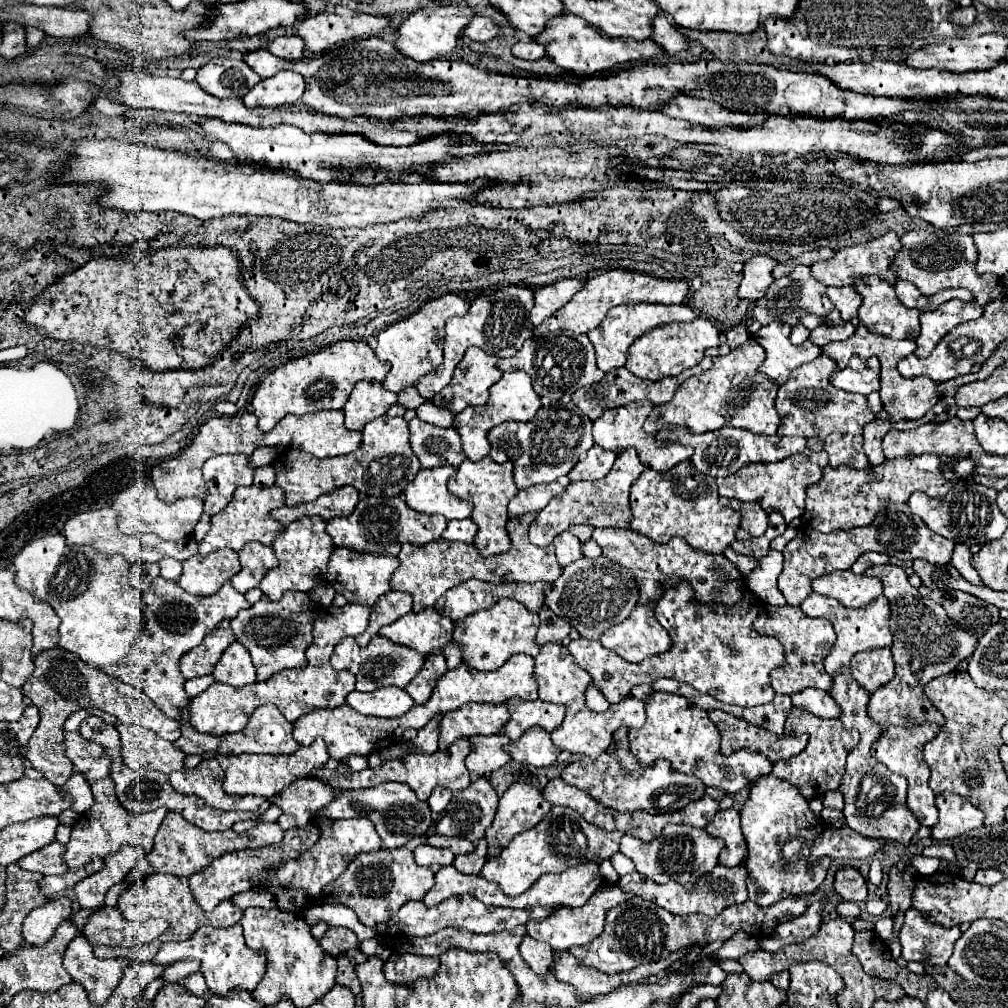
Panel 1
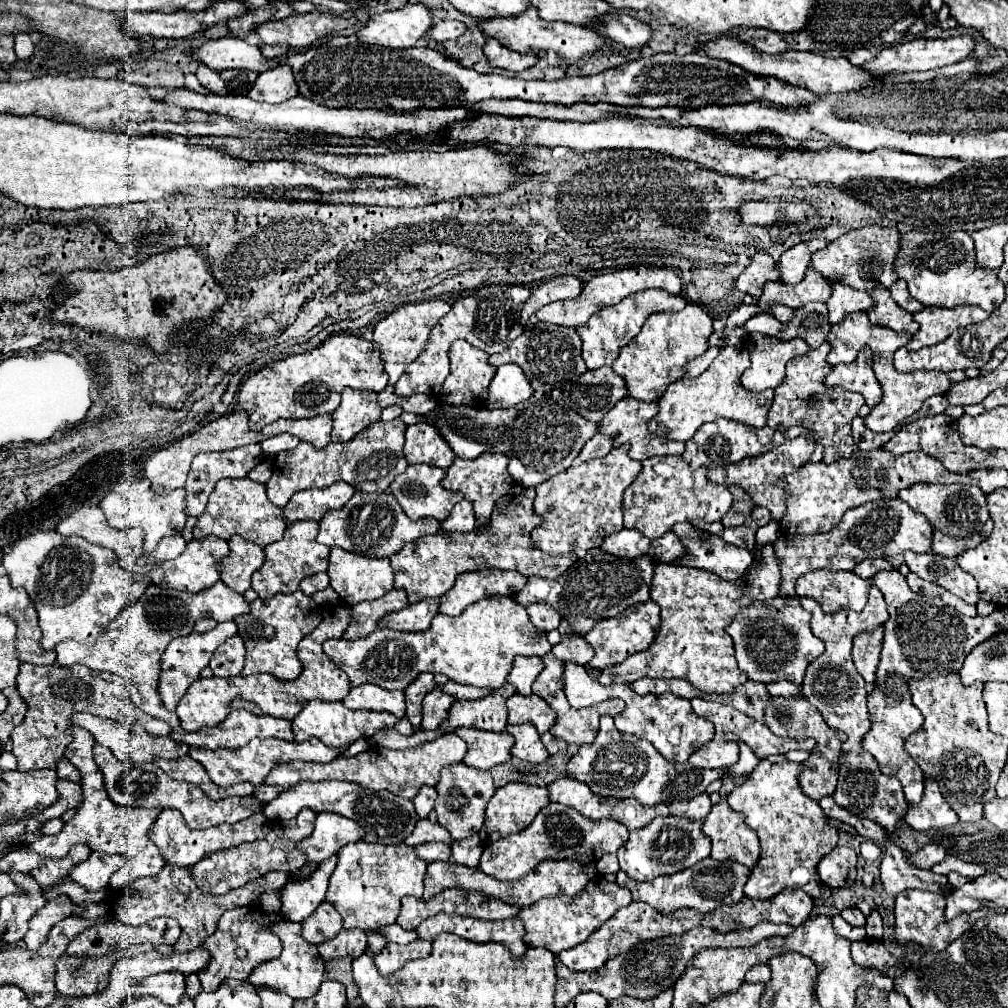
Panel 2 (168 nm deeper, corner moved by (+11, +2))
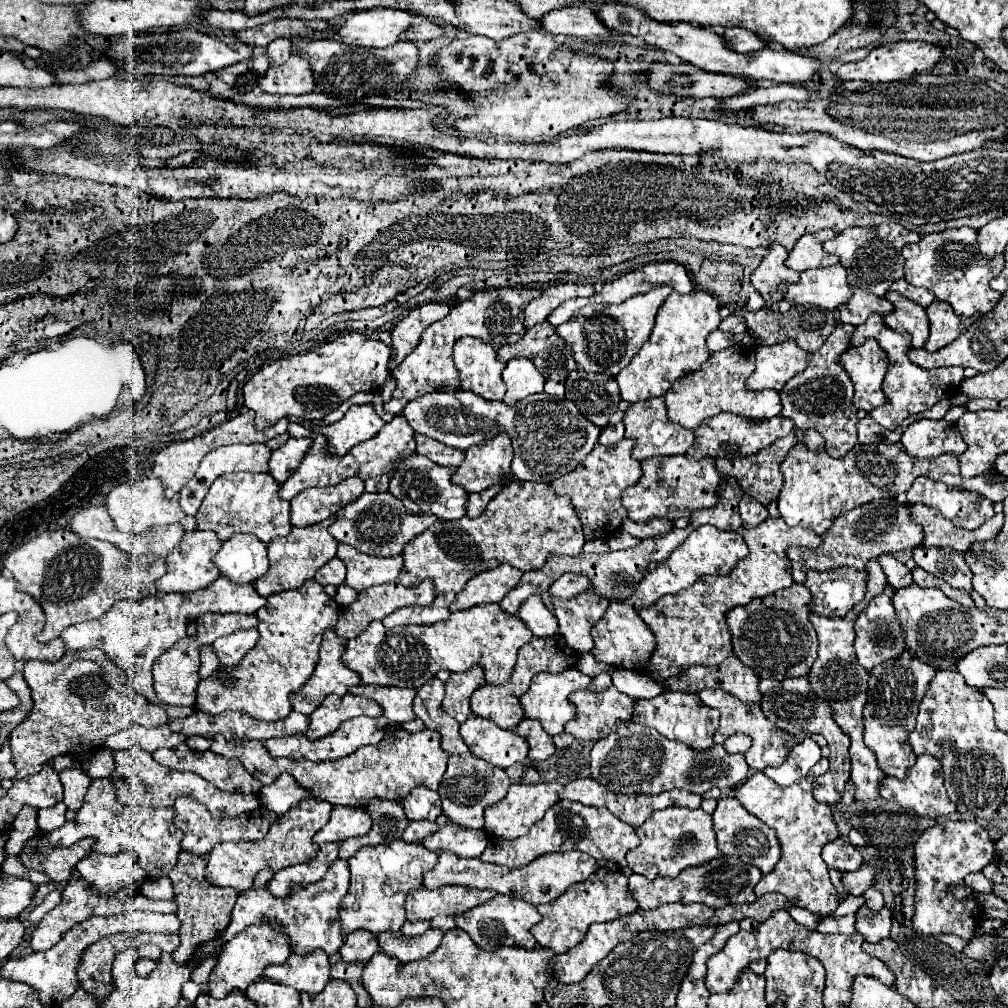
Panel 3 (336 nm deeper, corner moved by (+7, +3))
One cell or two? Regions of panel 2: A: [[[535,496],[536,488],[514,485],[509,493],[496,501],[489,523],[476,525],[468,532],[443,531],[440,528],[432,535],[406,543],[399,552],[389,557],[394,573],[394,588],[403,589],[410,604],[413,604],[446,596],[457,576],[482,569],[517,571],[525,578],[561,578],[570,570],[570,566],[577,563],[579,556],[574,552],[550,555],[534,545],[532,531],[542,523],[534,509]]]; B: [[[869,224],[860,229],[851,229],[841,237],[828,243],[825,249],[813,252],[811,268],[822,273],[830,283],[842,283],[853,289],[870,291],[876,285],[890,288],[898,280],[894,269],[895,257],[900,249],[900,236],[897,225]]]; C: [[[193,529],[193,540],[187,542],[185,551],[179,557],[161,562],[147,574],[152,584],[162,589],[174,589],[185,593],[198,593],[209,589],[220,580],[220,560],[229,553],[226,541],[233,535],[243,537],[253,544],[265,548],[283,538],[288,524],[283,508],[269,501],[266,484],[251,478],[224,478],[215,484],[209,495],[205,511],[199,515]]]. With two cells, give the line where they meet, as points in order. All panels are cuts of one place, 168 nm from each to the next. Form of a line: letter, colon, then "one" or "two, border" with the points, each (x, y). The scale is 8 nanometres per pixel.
A: one
B: one
C: two, border (194, 538), (199, 539), (213, 535), (220, 537), (225, 542)

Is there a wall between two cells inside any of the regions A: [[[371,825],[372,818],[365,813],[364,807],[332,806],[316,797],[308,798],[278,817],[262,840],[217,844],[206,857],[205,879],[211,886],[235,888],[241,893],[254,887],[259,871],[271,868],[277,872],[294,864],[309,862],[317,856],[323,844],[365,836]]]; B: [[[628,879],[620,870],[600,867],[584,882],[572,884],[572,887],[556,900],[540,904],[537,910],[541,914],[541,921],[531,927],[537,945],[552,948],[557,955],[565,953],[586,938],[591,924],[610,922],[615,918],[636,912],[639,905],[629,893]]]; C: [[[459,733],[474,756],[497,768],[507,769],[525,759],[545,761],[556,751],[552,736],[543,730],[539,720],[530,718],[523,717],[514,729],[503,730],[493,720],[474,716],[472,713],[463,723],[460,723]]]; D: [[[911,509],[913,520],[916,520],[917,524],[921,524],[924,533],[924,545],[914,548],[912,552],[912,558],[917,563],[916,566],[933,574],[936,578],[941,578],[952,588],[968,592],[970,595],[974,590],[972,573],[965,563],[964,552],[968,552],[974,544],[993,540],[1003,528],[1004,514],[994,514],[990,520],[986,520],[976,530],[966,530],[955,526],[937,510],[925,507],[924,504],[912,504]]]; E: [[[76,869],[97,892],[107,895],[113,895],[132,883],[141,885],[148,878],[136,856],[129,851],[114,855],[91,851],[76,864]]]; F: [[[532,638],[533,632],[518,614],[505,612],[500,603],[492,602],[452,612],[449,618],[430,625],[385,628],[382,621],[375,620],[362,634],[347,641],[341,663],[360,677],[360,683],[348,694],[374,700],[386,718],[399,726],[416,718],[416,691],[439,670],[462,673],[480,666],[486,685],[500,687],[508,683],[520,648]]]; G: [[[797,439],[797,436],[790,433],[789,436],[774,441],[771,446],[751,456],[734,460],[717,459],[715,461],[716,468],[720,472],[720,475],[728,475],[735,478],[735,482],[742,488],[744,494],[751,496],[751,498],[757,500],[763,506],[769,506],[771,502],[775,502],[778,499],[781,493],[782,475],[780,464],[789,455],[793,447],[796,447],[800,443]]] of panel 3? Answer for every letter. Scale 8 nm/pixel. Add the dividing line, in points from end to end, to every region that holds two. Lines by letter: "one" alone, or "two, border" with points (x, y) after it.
A: two, border (334, 806), (328, 819), (312, 836), (312, 842), (318, 847)
B: one
C: two, border (514, 728), (528, 746), (527, 758)
D: two, border (924, 544), (926, 547), (948, 546), (963, 553)
E: one
F: two, border (359, 683), (410, 687), (415, 691)
G: one

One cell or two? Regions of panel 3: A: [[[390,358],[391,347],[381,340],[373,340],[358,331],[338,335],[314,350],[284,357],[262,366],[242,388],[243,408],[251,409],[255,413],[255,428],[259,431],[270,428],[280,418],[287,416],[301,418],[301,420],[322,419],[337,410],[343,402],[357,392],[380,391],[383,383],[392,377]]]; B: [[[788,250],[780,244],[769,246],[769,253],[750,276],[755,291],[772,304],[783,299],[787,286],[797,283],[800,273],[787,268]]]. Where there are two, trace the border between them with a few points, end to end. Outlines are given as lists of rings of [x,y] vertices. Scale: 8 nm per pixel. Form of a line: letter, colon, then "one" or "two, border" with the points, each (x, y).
A: one
B: one

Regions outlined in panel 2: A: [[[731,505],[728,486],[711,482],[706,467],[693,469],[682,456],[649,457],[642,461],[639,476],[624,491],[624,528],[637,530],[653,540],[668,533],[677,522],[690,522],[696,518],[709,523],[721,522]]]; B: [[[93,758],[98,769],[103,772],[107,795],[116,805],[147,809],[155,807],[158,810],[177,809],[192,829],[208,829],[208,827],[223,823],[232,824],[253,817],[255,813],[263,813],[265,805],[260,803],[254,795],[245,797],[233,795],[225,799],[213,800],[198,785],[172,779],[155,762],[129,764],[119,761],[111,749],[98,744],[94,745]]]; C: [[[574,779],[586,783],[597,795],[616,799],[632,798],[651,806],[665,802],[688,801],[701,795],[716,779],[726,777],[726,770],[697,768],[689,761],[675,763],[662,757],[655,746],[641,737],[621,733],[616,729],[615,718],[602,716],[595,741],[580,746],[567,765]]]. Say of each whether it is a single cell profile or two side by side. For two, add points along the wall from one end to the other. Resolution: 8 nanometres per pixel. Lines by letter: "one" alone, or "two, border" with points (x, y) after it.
A: one
B: one
C: one

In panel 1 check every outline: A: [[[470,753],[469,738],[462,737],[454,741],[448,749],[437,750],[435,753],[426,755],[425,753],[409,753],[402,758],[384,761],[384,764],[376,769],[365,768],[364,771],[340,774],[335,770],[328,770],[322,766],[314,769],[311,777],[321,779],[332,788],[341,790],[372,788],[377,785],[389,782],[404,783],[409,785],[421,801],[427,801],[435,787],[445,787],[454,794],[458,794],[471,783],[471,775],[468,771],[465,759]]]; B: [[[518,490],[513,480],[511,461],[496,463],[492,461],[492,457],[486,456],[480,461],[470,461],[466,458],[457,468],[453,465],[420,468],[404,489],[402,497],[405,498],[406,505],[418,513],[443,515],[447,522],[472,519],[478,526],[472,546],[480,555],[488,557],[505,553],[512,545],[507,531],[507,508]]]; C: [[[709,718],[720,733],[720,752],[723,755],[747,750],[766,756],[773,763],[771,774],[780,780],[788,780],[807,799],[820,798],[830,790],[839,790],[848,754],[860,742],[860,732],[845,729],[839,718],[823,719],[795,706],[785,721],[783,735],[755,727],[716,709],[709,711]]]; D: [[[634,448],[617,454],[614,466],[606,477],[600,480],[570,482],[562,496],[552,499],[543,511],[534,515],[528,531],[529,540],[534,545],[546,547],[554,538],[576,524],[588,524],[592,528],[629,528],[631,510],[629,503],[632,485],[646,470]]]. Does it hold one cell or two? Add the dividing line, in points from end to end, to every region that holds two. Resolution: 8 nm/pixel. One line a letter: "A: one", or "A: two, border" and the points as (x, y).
A: one
B: two, border (457, 468), (455, 473), (446, 482), (446, 486), (453, 494), (472, 505), (469, 517)
C: two, border (784, 734), (805, 733), (808, 740), (797, 754), (773, 764)
D: one

